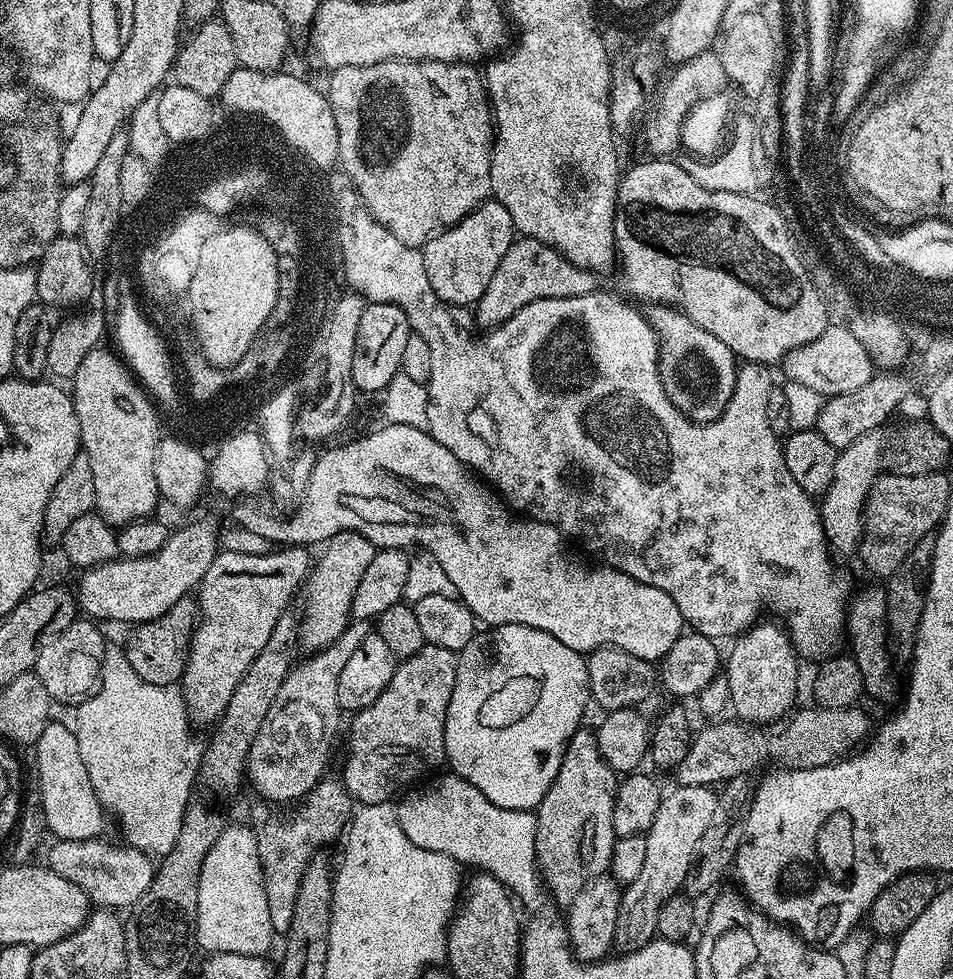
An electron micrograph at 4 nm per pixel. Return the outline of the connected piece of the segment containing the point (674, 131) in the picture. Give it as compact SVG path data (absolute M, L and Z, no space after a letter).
M709 50L698 54L694 58L677 63L676 68L660 84L660 93L652 104L652 117L644 124L644 144L649 148L651 155L656 158L668 158L672 152L681 151L681 132L683 122L689 110L700 99L710 98L724 90L729 83L726 70L722 70L720 53Z

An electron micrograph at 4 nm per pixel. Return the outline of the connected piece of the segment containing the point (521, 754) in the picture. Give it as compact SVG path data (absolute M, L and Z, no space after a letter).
M498 624L491 630L481 631L473 636L472 641L456 657L454 694L450 694L450 706L446 710L446 730L444 731L444 754L447 767L452 767L449 769L466 782L478 786L478 790L482 790L482 794L486 794L486 798L490 798L490 802L494 802L500 808L534 810L542 802L546 790L550 790L558 774L558 766L562 762L566 746L577 728L581 727L583 720L580 719L584 716L584 707L587 704L590 704L588 661L581 653L570 650L570 646L558 642L554 634L546 634L542 630L521 624Z

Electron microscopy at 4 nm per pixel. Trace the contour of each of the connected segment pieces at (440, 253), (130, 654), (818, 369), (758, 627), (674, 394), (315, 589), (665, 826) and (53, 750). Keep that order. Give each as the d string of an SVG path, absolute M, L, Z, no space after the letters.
M494 198L485 200L471 214L462 217L453 228L439 232L422 249L426 275L430 278L430 286L434 286L434 294L451 304L475 306L482 294L486 294L486 286L490 286L490 278L494 278L498 262L502 262L506 250L510 250L516 235L510 210L506 210L506 206Z
M191 595L180 598L173 608L156 620L137 623L126 643L126 655L134 674L142 682L154 682L154 686L176 684L183 677L184 661L188 659L188 644L192 640L192 629L198 619L198 604Z
M829 326L821 336L814 338L814 342L798 346L789 356L784 357L783 368L788 380L810 386L820 391L825 398L859 390L874 375L872 355L868 353L867 343L858 342L852 329L847 326Z
M757 622L747 632L735 637L736 652L726 656L731 707L734 712L736 708L735 715L741 721L755 722L760 726L767 725L773 718L783 717L797 703L795 700L798 657L796 649L792 647L792 639L779 623L764 623Z
M659 302L649 308L652 309L647 309L646 315L660 342L660 381L670 402L697 424L717 420L736 389L737 356L728 349L726 342L714 338L710 330L702 330L702 326L686 318L684 312Z
M339 532L331 540L327 541L324 553L320 557L315 557L311 565L306 581L306 592L308 588L308 605L300 616L300 639L299 647L305 648L305 653L311 654L320 652L352 620L352 599L354 590L358 590L358 582L362 582L362 574L366 574L366 566L374 559L376 547L362 534L357 532Z
M676 786L673 789L669 796L667 793L661 799L658 814L654 814L654 822L646 833L646 859L642 862L642 871L620 893L616 944L625 944L623 947L628 950L657 939L658 912L670 897L683 889L686 874L690 874L696 861L698 842L702 842L702 833L710 826L710 818L714 818L717 793L711 787Z
M49 722L37 738L36 776L40 779L38 795L44 808L48 831L53 837L62 840L94 840L101 835L106 813L90 786L90 774L78 754L78 738L71 727Z

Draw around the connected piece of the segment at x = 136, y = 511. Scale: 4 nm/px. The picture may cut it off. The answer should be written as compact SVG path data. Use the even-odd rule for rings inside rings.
M97 346L86 354L70 380L70 395L80 419L78 439L82 451L90 458L90 471L94 473L95 511L109 524L123 526L155 513L152 511L160 496L152 476L156 423L148 402L145 403L137 391L140 384L129 365L115 351L112 352Z

